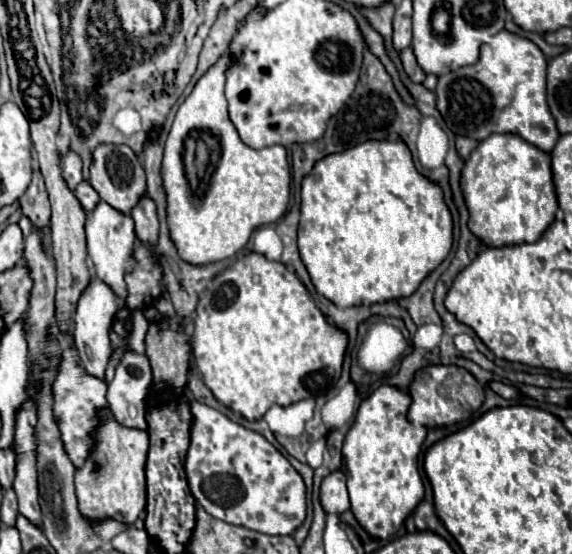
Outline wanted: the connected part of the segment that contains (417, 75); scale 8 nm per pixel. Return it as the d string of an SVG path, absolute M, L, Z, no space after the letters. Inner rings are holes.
M407 48L407 50L401 52L401 62L403 62L405 74L407 74L413 82L419 82L419 84L421 84L421 82L425 80L425 74L423 74L423 70L417 66L417 60L415 60L411 48Z

